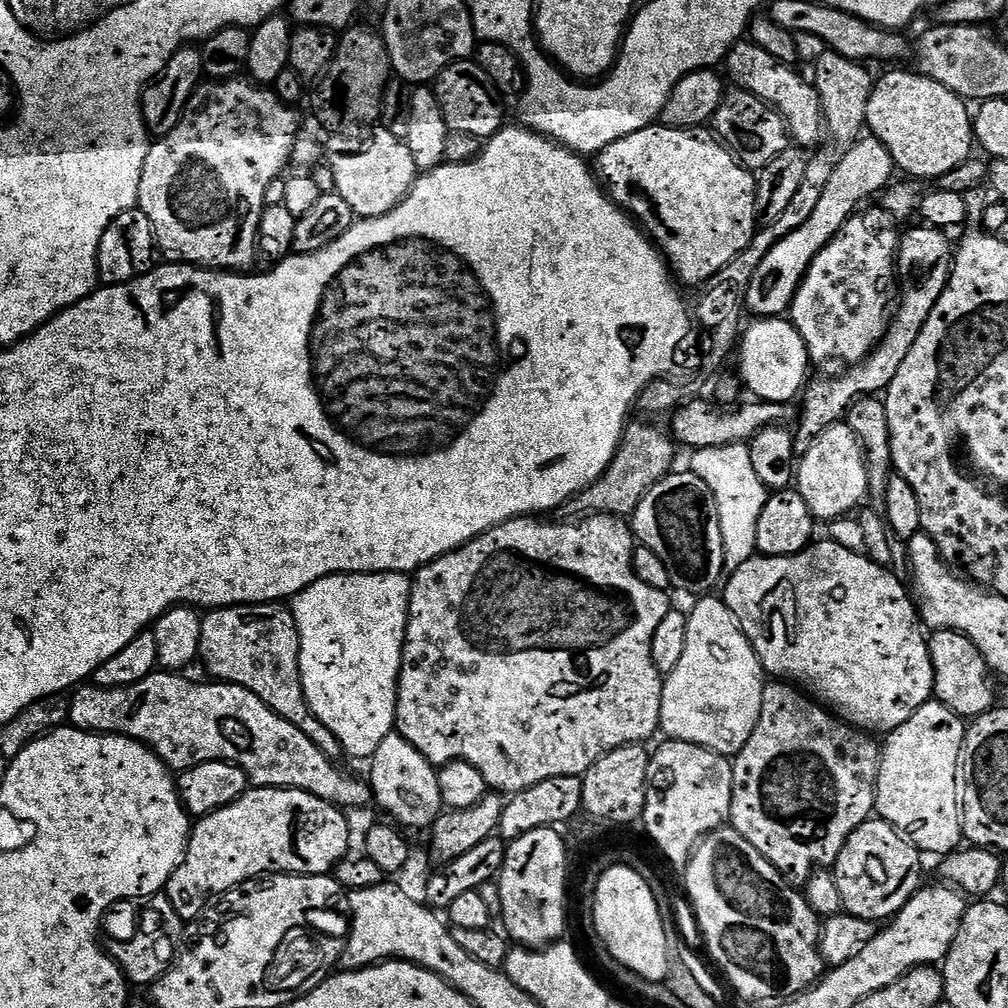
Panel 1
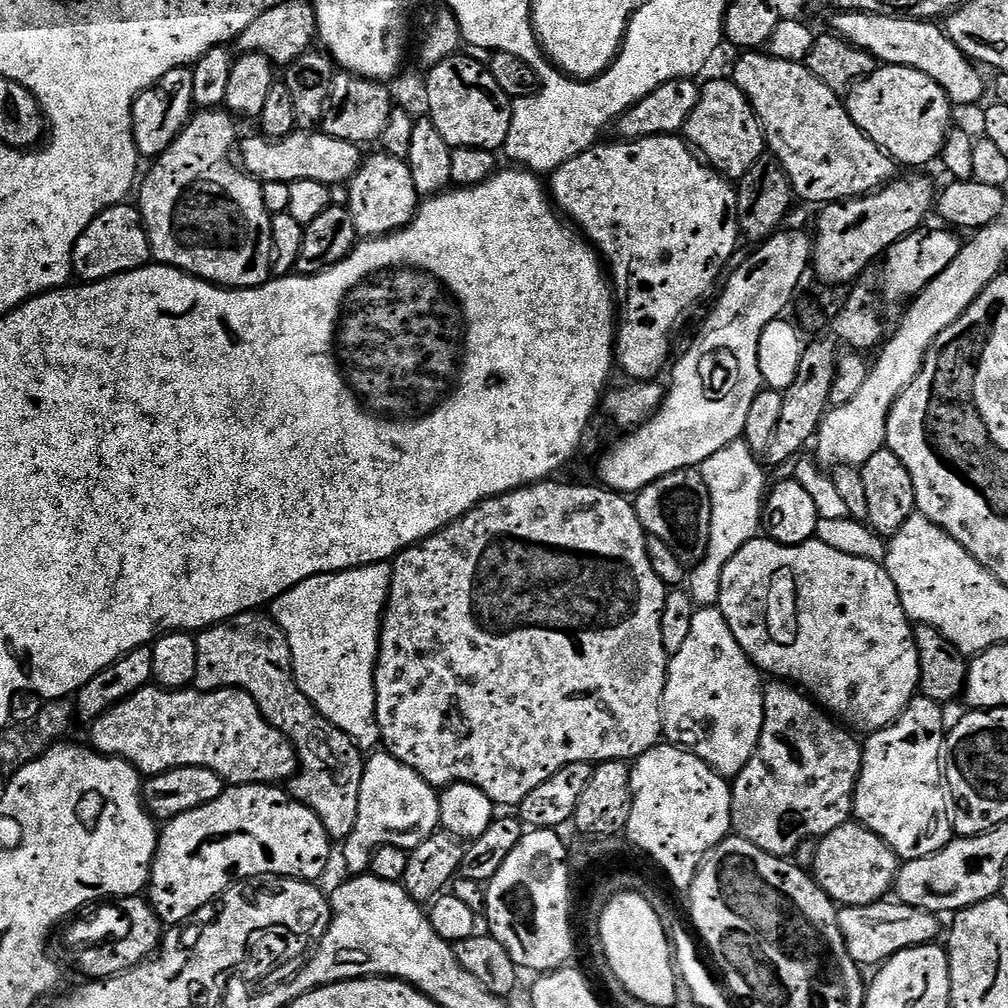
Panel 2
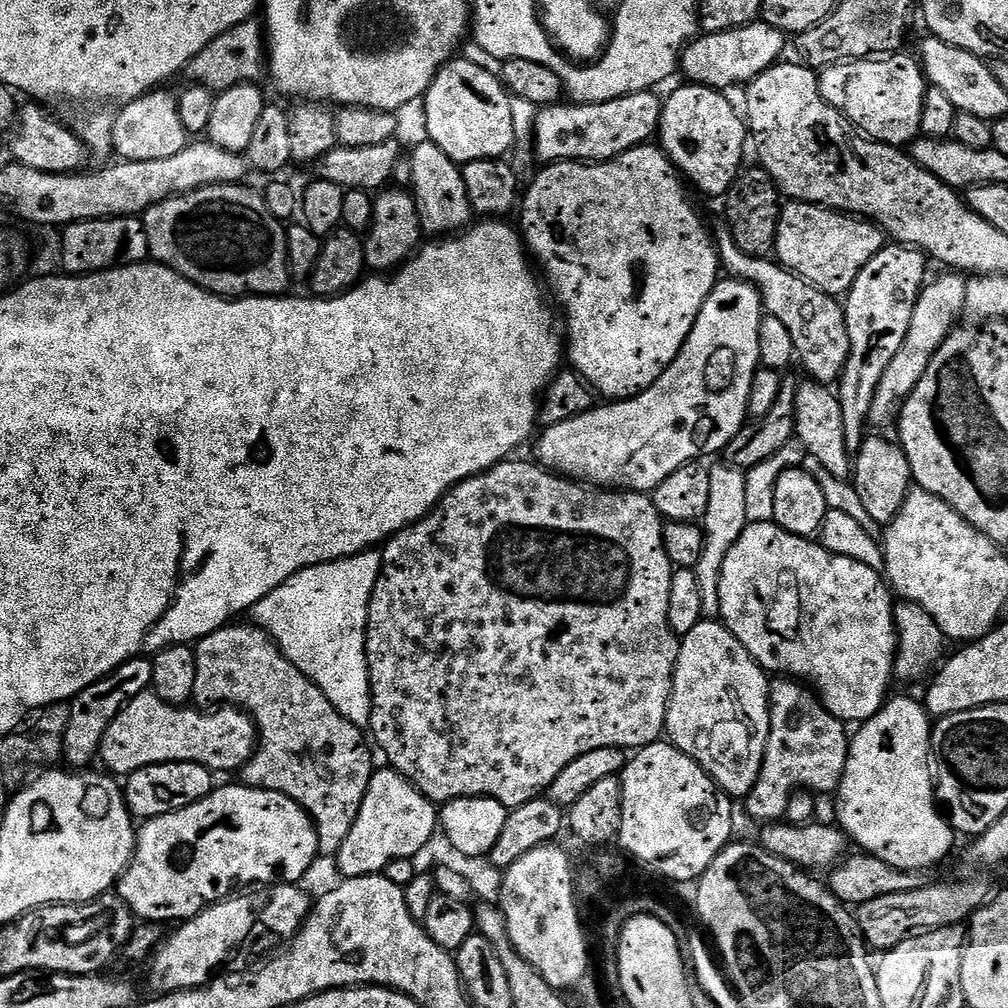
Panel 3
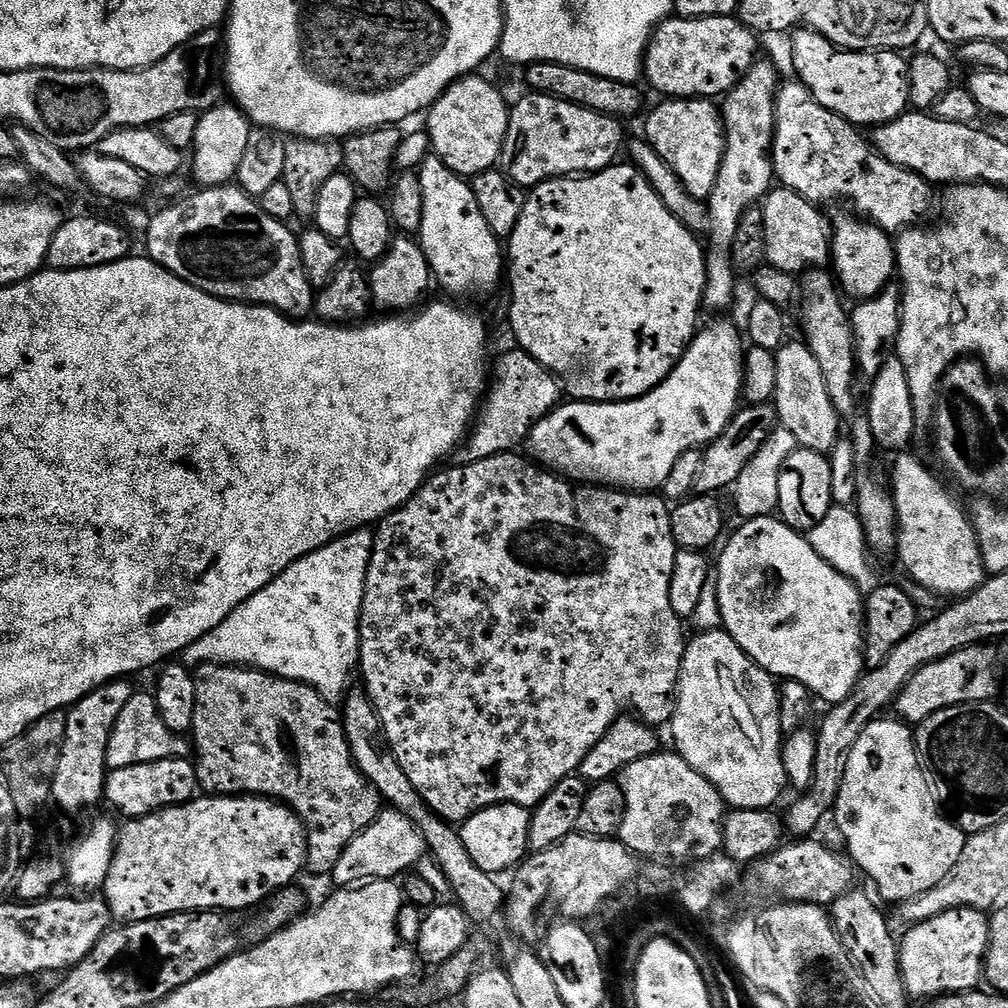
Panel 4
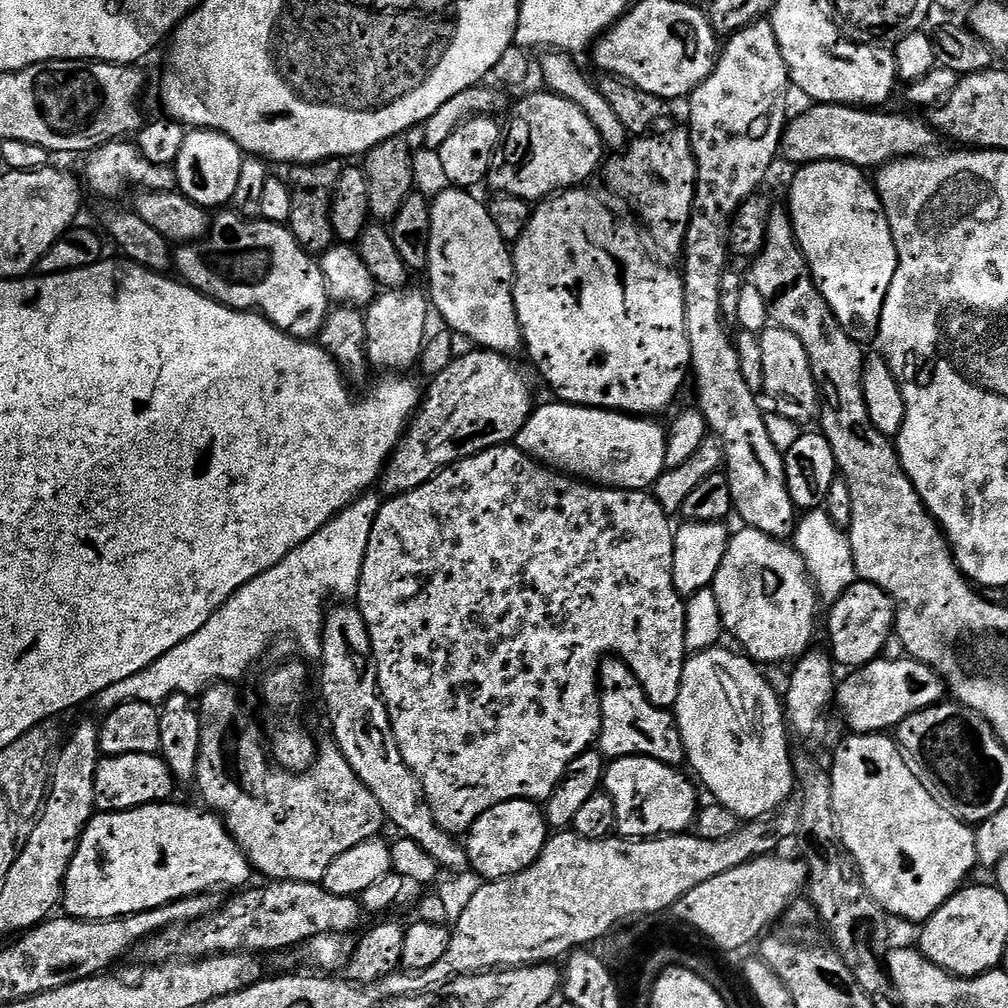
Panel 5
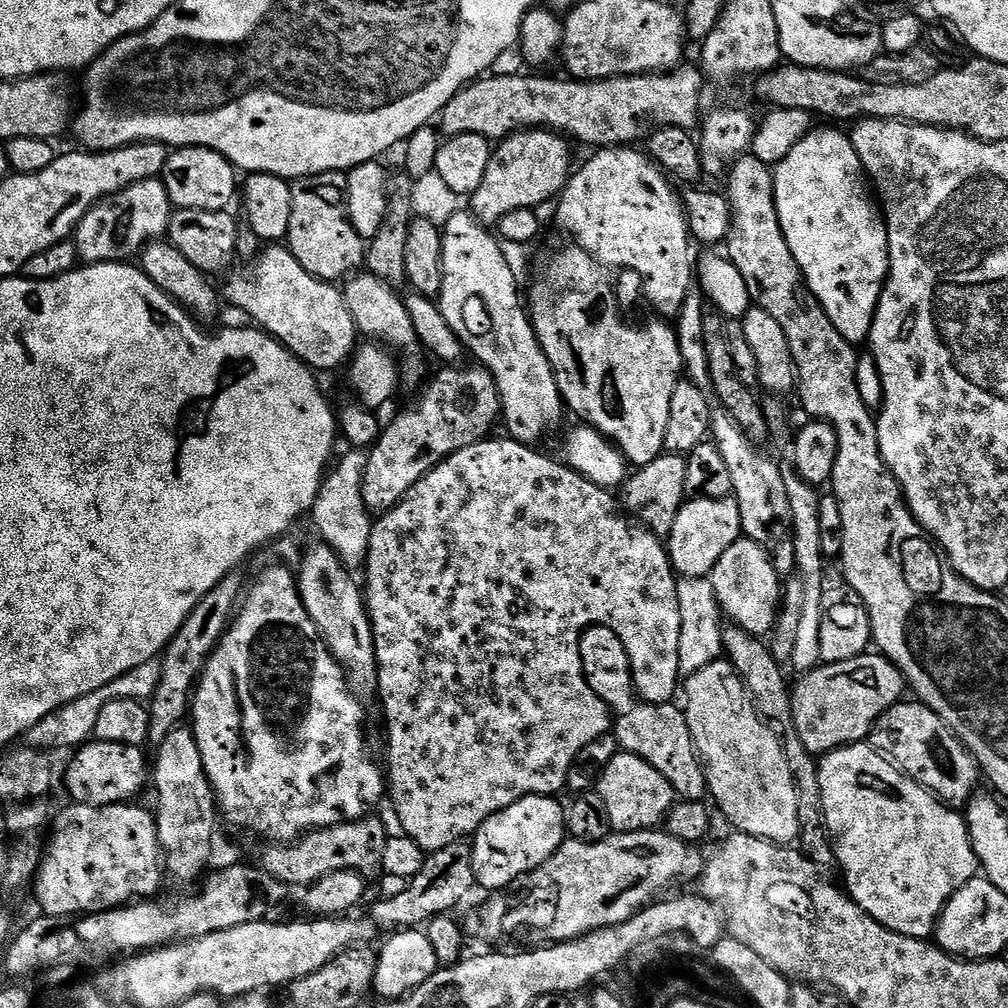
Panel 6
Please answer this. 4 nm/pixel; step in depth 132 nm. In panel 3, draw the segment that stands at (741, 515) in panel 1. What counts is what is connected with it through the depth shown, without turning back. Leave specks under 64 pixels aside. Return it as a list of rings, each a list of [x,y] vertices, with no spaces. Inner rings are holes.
[[[720,462],[717,468],[710,471],[710,506],[706,506],[706,514],[702,521],[704,530],[704,549],[698,566],[694,569],[698,578],[698,586],[702,590],[702,610],[708,618],[719,617],[720,614],[720,575],[722,562],[726,554],[730,554],[730,546],[738,542],[742,530],[748,527],[745,507],[745,473],[733,468],[727,462]]]

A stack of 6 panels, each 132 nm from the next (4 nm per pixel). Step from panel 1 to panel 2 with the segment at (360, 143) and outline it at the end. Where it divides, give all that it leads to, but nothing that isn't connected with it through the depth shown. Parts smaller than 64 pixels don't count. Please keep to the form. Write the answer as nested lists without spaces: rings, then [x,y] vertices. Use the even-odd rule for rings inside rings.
[[[379,154],[363,161],[360,171],[348,184],[350,202],[346,205],[354,218],[357,237],[379,238],[389,236],[405,228],[416,217],[422,197],[414,186],[414,174],[410,174],[407,160]]]

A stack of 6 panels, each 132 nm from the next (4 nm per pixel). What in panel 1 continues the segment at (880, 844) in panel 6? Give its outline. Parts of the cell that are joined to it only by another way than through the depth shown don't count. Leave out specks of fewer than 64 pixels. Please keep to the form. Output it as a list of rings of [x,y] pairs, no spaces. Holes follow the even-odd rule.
[[[933,698],[921,706],[902,726],[887,733],[882,744],[880,769],[876,779],[875,815],[891,824],[909,844],[921,853],[933,852],[943,858],[959,849],[962,844],[962,796],[958,791],[958,765],[960,751],[964,749],[965,721],[954,710],[950,710]]]

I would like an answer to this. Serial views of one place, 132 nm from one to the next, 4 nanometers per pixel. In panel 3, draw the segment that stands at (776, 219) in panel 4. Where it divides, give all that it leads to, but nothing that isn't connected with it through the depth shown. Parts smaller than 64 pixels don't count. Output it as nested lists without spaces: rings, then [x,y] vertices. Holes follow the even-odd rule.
[[[788,202],[780,209],[774,256],[783,268],[789,268],[827,296],[844,298],[862,266],[882,251],[885,243],[884,233],[871,220],[819,208],[816,204]]]

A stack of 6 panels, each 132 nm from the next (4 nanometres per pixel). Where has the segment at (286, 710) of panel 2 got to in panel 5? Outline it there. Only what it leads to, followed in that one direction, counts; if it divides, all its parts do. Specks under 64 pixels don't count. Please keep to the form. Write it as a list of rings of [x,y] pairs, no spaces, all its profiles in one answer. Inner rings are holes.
[[[228,682],[218,684],[209,684],[208,689],[203,692],[198,700],[198,711],[200,713],[200,724],[202,726],[202,742],[198,750],[198,770],[194,781],[194,788],[200,791],[200,796],[204,799],[203,807],[207,811],[217,815],[228,827],[228,832],[236,839],[236,844],[244,852],[244,857],[248,863],[252,865],[257,873],[260,872],[269,881],[274,880],[293,880],[294,882],[310,882],[311,884],[319,884],[323,881],[326,870],[330,870],[330,866],[338,858],[342,858],[342,854],[346,854],[346,850],[354,850],[354,846],[362,846],[362,842],[377,839],[381,835],[380,831],[386,828],[384,811],[382,806],[378,806],[378,798],[374,798],[374,794],[370,794],[370,790],[361,782],[354,774],[354,770],[350,766],[350,762],[346,762],[346,758],[342,754],[342,750],[336,745],[335,740],[325,739],[325,744],[319,745],[316,759],[312,765],[305,771],[297,774],[291,770],[281,770],[279,767],[272,766],[268,769],[270,760],[269,753],[266,751],[266,744],[260,741],[260,728],[252,721],[252,716],[248,712],[244,712],[244,704],[240,701],[240,696],[235,692],[233,685]]]

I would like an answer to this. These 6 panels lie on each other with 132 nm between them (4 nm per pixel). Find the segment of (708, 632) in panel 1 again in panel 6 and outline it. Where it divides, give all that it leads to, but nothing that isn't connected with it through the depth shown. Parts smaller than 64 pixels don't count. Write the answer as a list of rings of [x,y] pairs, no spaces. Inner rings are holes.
[[[721,658],[710,666],[702,666],[702,670],[698,670],[694,675],[687,677],[682,684],[682,696],[683,692],[684,701],[682,701],[682,707],[684,709],[684,717],[696,747],[696,754],[699,756],[701,764],[704,765],[704,777],[708,783],[708,796],[711,799],[716,799],[716,804],[720,807],[721,814],[733,824],[731,827],[735,831],[745,832],[747,836],[753,836],[759,840],[770,840],[773,844],[791,845],[800,834],[798,794],[794,790],[794,778],[790,778],[790,766],[786,766],[786,754],[783,746],[780,744],[780,739],[764,725],[764,721],[761,720],[760,715],[754,710],[754,706],[748,698],[748,693],[744,690],[744,684],[738,678],[736,671],[734,671],[727,659]]]

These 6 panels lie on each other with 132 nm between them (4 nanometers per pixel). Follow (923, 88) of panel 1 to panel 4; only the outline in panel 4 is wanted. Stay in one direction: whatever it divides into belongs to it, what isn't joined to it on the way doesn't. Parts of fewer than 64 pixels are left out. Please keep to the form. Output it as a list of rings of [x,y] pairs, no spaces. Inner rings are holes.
[[[804,26],[791,33],[792,64],[796,67],[795,79],[810,90],[810,94],[826,110],[838,114],[842,119],[853,126],[872,124],[879,126],[897,120],[909,111],[908,102],[908,65],[901,53],[896,50],[880,50],[870,52],[854,52],[838,48],[831,44],[821,32],[813,32],[811,27]]]

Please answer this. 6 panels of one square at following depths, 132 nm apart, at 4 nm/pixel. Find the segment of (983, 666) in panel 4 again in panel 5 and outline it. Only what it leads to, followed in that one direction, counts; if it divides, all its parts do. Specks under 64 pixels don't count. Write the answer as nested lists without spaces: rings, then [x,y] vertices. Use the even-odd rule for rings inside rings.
[[[877,658],[855,669],[839,681],[834,692],[834,704],[840,707],[844,720],[856,734],[884,734],[895,729],[910,714],[926,710],[945,699],[946,689],[930,666],[911,658],[884,660]]]

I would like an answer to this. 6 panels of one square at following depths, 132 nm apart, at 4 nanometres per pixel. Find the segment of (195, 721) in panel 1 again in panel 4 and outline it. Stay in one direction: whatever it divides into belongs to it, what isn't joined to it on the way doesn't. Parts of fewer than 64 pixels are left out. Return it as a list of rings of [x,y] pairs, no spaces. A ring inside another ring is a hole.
[[[136,690],[133,691],[130,702],[126,702],[122,714],[118,714],[118,722],[114,722],[114,730],[106,746],[106,762],[109,769],[114,769],[122,766],[138,766],[142,762],[184,758],[189,752],[189,741],[181,733],[172,732],[170,726],[162,722],[155,695],[151,691]]]

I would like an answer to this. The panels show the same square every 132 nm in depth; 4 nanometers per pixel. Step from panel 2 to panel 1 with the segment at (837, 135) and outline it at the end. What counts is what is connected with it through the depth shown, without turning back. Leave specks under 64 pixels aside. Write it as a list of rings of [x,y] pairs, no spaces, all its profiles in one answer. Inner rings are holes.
[[[742,38],[732,47],[726,57],[727,64],[729,72],[727,72],[727,75],[730,80],[730,75],[732,75],[733,81],[731,80],[731,83],[735,87],[744,88],[750,94],[754,94],[771,104],[788,123],[791,139],[799,147],[812,150],[821,143],[822,113],[820,110],[820,96],[809,81],[807,84],[795,72],[797,70],[795,67],[777,64],[773,56],[766,54],[766,50],[762,50],[748,38]]]

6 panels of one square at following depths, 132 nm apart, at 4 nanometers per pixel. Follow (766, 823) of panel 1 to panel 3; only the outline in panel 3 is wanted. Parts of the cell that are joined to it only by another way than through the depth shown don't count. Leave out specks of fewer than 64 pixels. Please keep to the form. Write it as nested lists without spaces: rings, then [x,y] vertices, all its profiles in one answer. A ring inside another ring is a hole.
[[[776,678],[771,681],[768,690],[768,709],[770,710],[770,734],[766,738],[762,770],[758,774],[756,789],[746,798],[749,814],[754,819],[760,820],[759,822],[779,821],[787,813],[790,798],[798,790],[807,790],[813,794],[835,793],[840,787],[842,774],[846,770],[850,743],[850,732],[844,729],[847,728],[845,721],[834,718],[834,714],[826,711],[819,699],[805,685],[795,679]]]

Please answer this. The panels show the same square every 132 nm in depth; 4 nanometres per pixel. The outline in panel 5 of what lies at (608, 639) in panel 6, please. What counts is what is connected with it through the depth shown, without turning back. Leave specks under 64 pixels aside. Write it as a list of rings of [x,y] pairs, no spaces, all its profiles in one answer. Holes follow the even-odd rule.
[[[619,658],[600,661],[600,734],[598,750],[609,761],[627,756],[649,756],[663,764],[680,766],[685,763],[682,734],[675,715],[669,709],[659,708],[648,701],[630,666]]]

